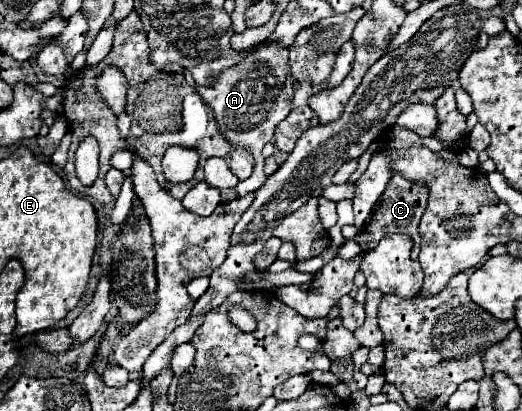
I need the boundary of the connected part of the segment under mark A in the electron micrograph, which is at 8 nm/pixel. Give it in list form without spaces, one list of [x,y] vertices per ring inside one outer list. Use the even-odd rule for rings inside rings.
[[[263,42],[255,46],[239,64],[225,68],[209,86],[197,86],[197,94],[211,106],[221,132],[233,146],[241,146],[251,150],[255,158],[255,166],[247,184],[235,186],[239,196],[255,192],[261,182],[267,178],[263,174],[261,150],[267,142],[273,140],[277,124],[291,112],[291,72],[289,72],[289,50],[281,42]]]

